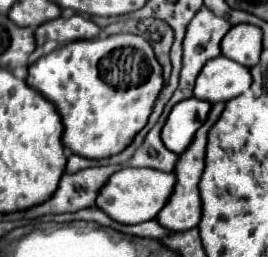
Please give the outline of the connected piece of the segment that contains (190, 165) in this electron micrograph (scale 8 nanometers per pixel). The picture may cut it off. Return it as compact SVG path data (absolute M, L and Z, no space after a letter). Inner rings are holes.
M219 102L219 104L213 104L211 106L211 112L209 112L209 118L207 122L197 130L195 134L195 140L191 142L191 146L179 156L179 162L175 166L175 176L177 176L177 184L175 184L175 190L169 198L169 202L163 206L163 210L157 214L157 222L171 230L171 232L183 232L183 230L191 230L195 228L199 222L201 222L201 196L199 196L199 180L201 180L201 174L205 170L205 146L207 146L207 134L209 130L213 128L213 124L219 120L221 112L225 110L225 104Z

